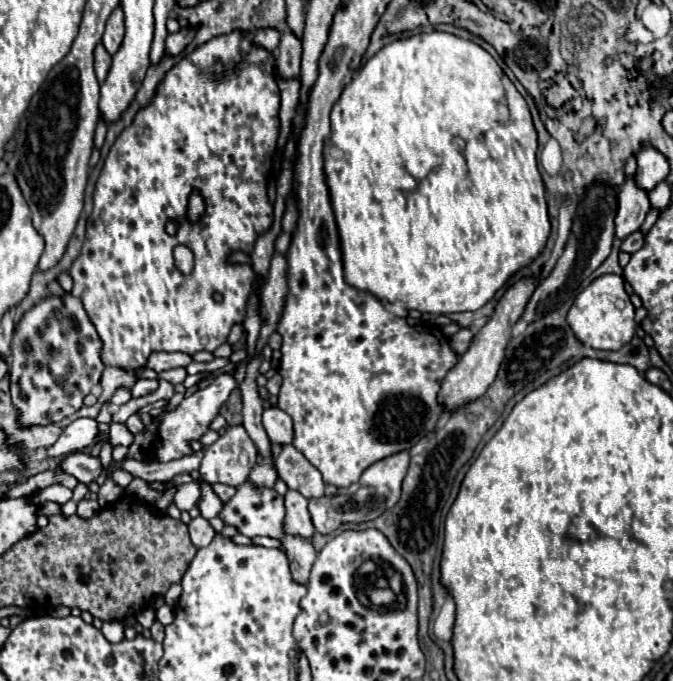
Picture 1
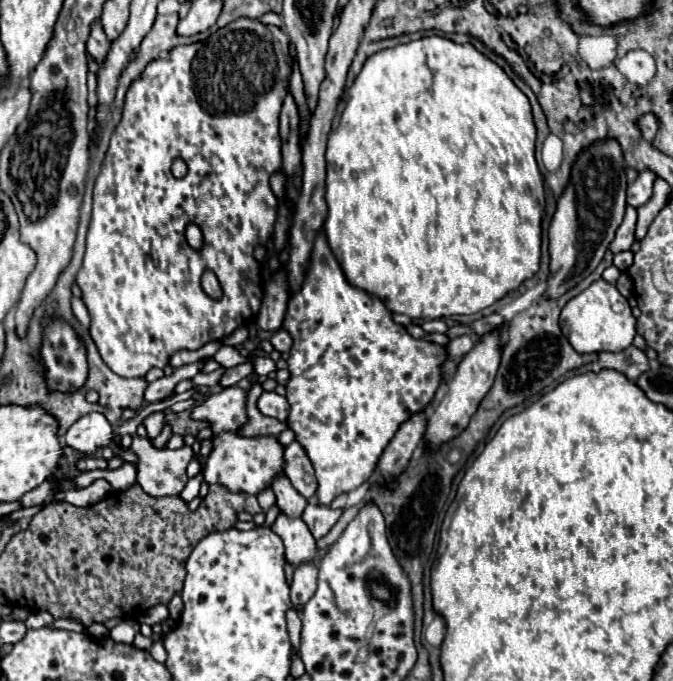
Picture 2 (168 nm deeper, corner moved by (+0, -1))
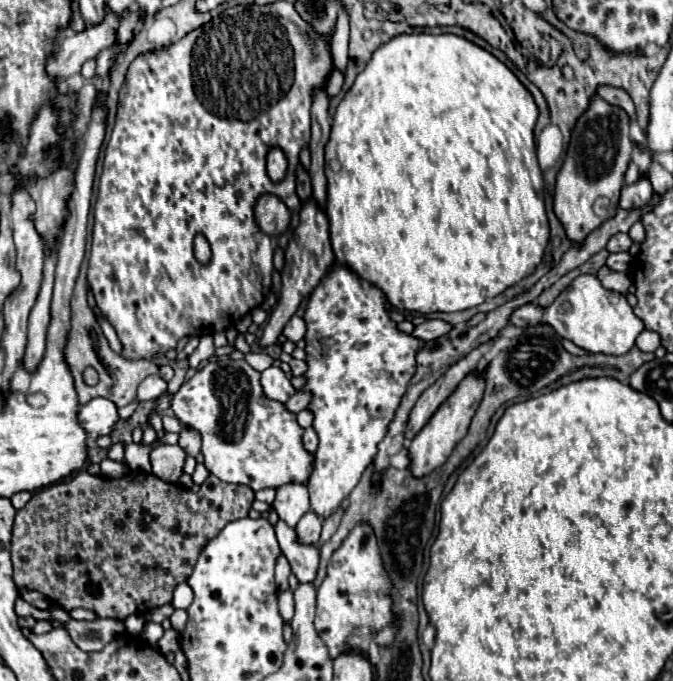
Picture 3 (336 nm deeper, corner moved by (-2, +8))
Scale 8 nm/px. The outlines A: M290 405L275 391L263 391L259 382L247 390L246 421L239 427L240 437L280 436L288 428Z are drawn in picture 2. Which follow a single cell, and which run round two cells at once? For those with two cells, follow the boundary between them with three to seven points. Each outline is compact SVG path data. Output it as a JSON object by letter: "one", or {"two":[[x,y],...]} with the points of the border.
{"A":{"two":[[263,391],[256,401],[257,408],[266,416],[286,422]]}}

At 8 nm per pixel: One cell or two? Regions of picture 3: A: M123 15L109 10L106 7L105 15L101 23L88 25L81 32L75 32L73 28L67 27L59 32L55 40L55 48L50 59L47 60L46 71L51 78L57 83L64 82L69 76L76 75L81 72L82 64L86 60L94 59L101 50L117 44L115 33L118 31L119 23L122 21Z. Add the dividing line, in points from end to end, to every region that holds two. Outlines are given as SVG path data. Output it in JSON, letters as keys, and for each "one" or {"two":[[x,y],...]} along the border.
{"A":"one"}

